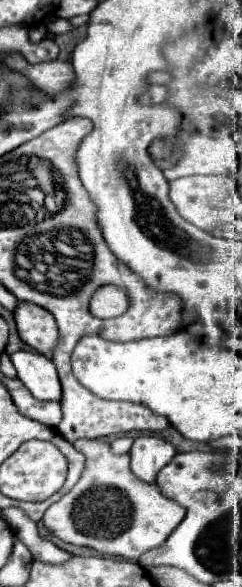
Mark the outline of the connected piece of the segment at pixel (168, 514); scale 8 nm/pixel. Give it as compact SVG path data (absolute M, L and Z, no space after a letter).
M80 439L74 443L86 455L80 481L42 517L42 523L62 541L92 547L104 555L138 561L144 551L160 547L164 539L182 523L186 511L166 499L156 485L136 479L128 469L128 455L114 455L108 443Z

